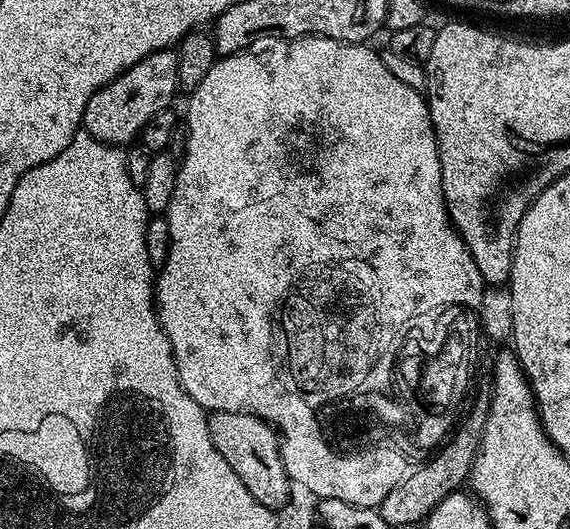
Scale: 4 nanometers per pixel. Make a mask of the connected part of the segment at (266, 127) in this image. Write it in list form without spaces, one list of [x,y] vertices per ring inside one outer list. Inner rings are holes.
[[[308,35],[306,39],[288,39],[272,43],[275,44],[272,47],[265,48],[264,51],[251,49],[246,53],[216,58],[214,65],[209,69],[209,73],[205,73],[205,78],[201,81],[201,85],[197,85],[194,91],[190,92],[188,99],[191,100],[187,103],[187,118],[185,118],[187,127],[186,151],[179,163],[177,185],[173,189],[173,197],[169,201],[165,212],[167,235],[171,238],[171,244],[167,247],[167,260],[164,261],[163,268],[160,271],[158,268],[157,278],[153,283],[153,299],[157,304],[159,323],[169,337],[169,345],[173,349],[179,380],[185,389],[185,393],[189,393],[189,397],[193,397],[193,401],[200,403],[208,412],[244,411],[270,423],[279,436],[279,452],[287,470],[287,476],[291,478],[292,484],[299,486],[300,483],[309,494],[315,495],[314,498],[316,500],[336,499],[337,501],[345,501],[349,505],[357,505],[358,507],[378,508],[379,503],[385,501],[385,497],[389,497],[389,493],[393,489],[397,489],[397,485],[401,485],[401,481],[407,479],[409,460],[399,455],[387,455],[387,451],[365,451],[363,443],[377,443],[377,437],[391,437],[393,441],[410,441],[414,444],[419,427],[423,431],[437,430],[439,423],[435,419],[441,418],[443,410],[450,405],[453,387],[450,382],[446,383],[444,387],[387,387],[387,367],[381,365],[379,371],[373,371],[369,377],[365,377],[367,376],[367,367],[371,367],[371,359],[376,359],[378,351],[385,347],[387,331],[392,331],[394,328],[399,327],[399,324],[405,322],[408,313],[428,311],[431,307],[439,307],[439,303],[451,303],[456,309],[463,309],[463,307],[482,308],[485,294],[483,275],[477,269],[477,261],[473,261],[465,241],[456,231],[454,225],[451,224],[451,218],[447,215],[447,202],[441,189],[439,146],[435,140],[435,130],[431,124],[431,114],[427,108],[426,98],[420,92],[409,89],[409,85],[405,85],[405,81],[397,81],[397,77],[393,77],[393,73],[389,73],[389,69],[385,69],[380,52],[378,50],[375,52],[373,48],[367,47],[371,45],[342,43],[336,39],[326,39],[320,35]],[[357,381],[362,382],[361,389],[367,390],[365,403],[361,405],[361,433],[359,433],[359,407],[343,407],[343,403],[339,403],[339,401],[337,403],[323,403],[323,399],[331,399],[331,395],[343,395],[343,391],[351,391],[351,387],[355,387],[355,382]],[[367,399],[385,399],[385,403],[387,403],[385,411],[379,413],[379,407],[367,407]]]

